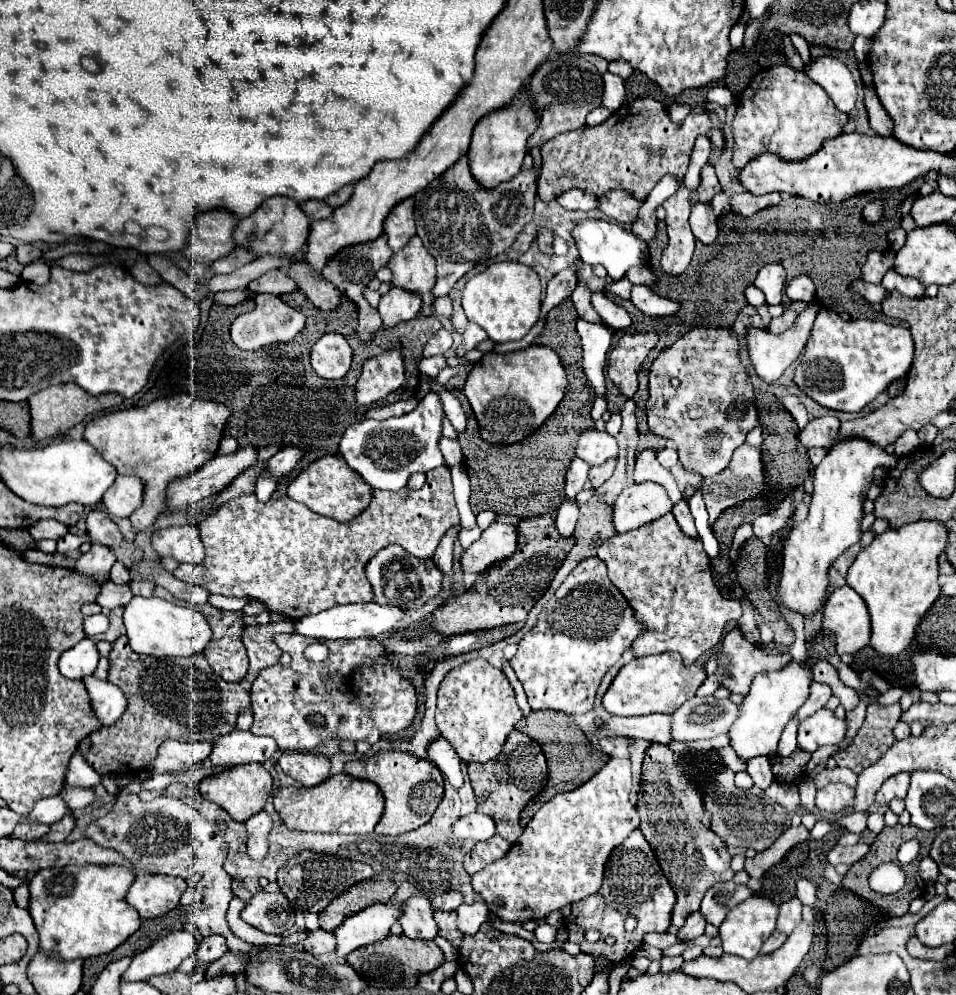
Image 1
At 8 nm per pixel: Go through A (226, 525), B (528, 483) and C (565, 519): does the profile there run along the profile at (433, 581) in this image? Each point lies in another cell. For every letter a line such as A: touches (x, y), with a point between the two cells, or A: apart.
A: touches (379, 551)
B: apart
C: apart

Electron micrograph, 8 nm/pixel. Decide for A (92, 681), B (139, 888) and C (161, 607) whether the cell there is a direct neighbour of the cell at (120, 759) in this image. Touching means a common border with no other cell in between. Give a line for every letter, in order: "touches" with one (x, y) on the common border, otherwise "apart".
A: touches (126, 701)
B: apart
C: touches (155, 655)

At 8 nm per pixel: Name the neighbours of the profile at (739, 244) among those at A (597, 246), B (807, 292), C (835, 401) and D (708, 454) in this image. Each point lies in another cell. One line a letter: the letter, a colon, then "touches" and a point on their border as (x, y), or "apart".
A: touches (648, 254)
B: touches (811, 280)
C: touches (832, 309)
D: touches (702, 327)

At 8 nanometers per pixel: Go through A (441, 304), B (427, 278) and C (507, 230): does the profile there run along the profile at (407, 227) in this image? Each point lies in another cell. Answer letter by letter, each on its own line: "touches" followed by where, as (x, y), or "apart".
A: apart
B: touches (405, 245)
C: touches (413, 216)

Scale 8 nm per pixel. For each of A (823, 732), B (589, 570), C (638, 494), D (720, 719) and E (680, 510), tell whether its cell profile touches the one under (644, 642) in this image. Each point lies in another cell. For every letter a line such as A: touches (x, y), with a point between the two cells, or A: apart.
A: apart
B: touches (624, 599)
C: touches (645, 525)
D: apart
E: touches (682, 530)

